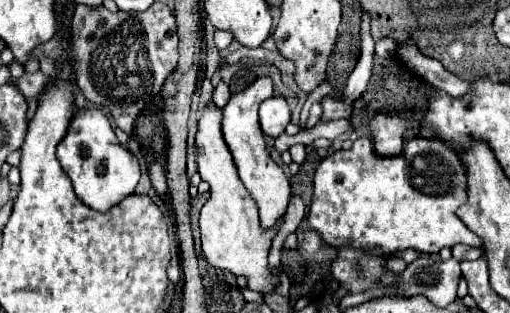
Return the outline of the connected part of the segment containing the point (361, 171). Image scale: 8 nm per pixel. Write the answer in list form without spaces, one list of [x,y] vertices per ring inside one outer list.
[[[360,137],[354,141],[352,149],[336,151],[322,159],[314,175],[314,197],[308,215],[310,229],[318,231],[322,239],[340,247],[346,241],[352,241],[354,247],[374,249],[380,247],[384,253],[394,253],[398,249],[414,249],[418,253],[434,255],[444,247],[454,247],[456,243],[468,247],[482,247],[478,235],[474,235],[462,221],[456,217],[456,209],[468,201],[468,169],[460,161],[460,155],[454,147],[440,139],[422,139],[414,137],[406,143],[404,151],[398,157],[380,157],[370,151],[370,137]]]

